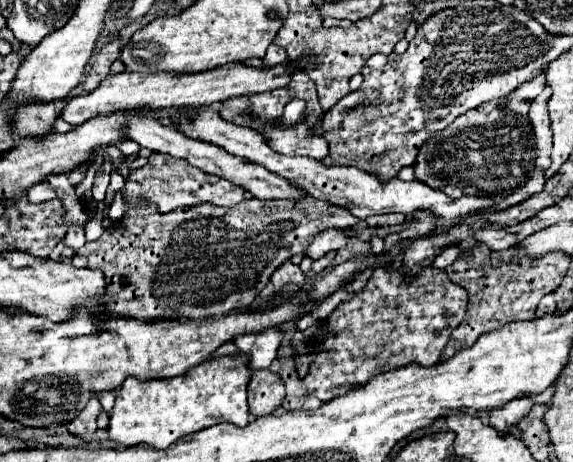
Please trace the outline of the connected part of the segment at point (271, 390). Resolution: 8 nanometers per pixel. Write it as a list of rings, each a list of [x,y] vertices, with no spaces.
[[[255,370],[249,382],[249,412],[253,416],[267,416],[285,400],[285,386],[279,374],[271,370]]]

